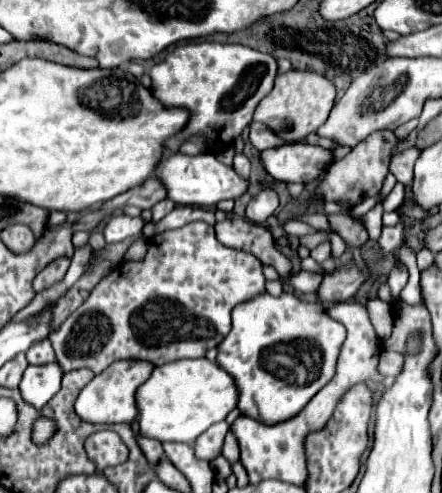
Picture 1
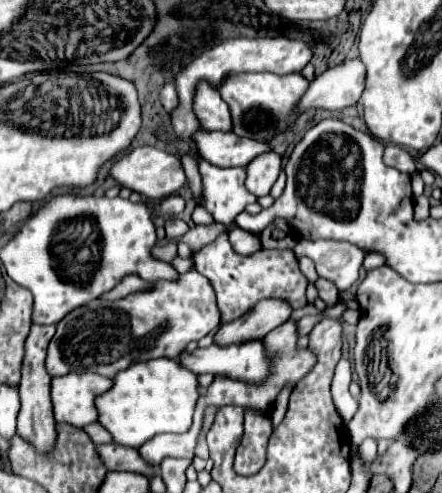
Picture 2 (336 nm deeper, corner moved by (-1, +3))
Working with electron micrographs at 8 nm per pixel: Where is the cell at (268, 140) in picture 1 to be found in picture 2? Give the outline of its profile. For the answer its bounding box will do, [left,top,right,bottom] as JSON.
[194,82,232,130]

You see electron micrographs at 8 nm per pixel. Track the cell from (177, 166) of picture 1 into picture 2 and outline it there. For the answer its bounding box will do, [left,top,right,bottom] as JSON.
[110,146,186,200]

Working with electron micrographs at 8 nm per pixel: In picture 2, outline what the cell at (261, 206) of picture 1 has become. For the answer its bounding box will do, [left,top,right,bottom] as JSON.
[246,152,282,198]

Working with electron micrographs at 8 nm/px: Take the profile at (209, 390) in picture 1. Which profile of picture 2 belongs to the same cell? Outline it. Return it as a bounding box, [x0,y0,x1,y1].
[96,358,198,448]

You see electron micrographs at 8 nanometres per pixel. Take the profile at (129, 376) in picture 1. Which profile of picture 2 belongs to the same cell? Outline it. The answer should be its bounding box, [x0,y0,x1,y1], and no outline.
[52,374,112,428]

